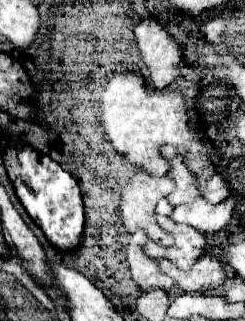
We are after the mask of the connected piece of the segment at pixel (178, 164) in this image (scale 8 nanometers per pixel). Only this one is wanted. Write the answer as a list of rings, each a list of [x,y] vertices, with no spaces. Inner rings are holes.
[[[160,146],[160,154],[170,162],[172,168],[170,168],[168,176],[176,182],[174,194],[168,194],[166,200],[168,200],[172,206],[192,202],[192,200],[198,196],[196,176],[186,168],[184,156],[182,156],[174,146]],[[172,162],[174,162],[174,164],[172,164]]]

